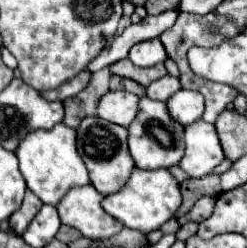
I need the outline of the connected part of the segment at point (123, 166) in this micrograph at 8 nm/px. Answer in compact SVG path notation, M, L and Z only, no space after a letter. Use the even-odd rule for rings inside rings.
M87 117L77 127L77 151L89 171L91 185L101 195L111 195L123 187L123 183L129 179L131 171L135 169L135 163L131 161L129 149L127 149L127 129L109 121L103 121L99 117Z

